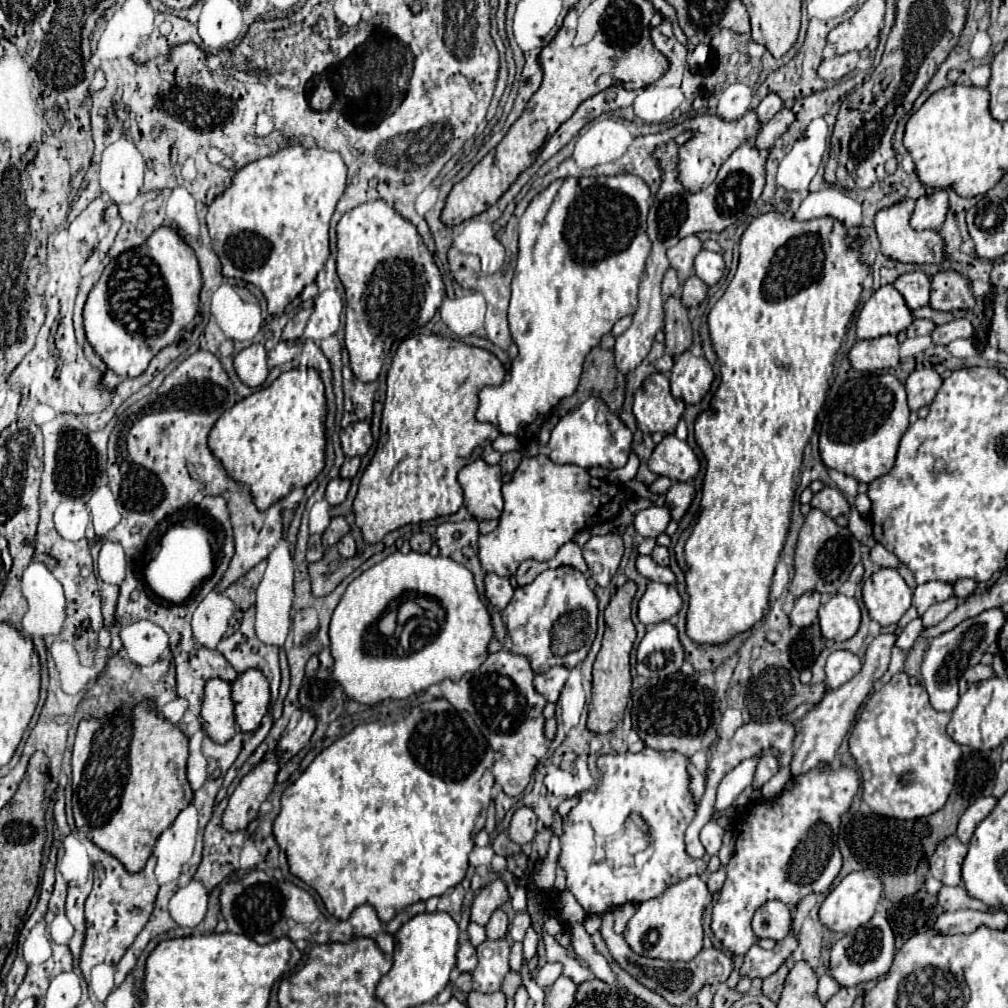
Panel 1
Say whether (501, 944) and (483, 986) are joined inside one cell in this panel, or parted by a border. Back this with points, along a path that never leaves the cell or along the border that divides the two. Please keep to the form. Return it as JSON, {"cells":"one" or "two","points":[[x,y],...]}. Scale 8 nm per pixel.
{"cells":"one","points":[[504,960],[487,967]]}

